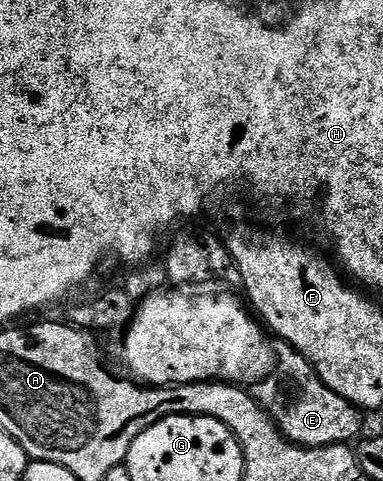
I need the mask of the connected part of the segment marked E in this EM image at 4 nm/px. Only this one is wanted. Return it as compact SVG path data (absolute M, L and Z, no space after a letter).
M278 342L276 344L275 367L276 370L278 367L283 374L289 375L290 381L293 382L293 391L297 396L288 403L285 399L276 399L275 396L261 391L256 392L255 398L268 411L269 416L272 417L288 442L302 449L312 449L349 445L362 438L361 430L365 427L364 417L366 418L362 408L339 397L339 393L327 389L319 373L315 373L312 365L295 351L290 343Z

